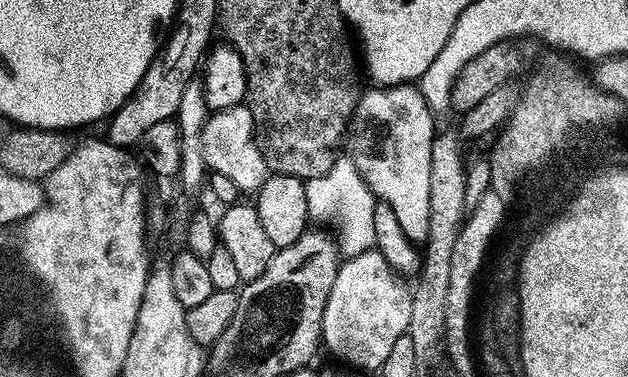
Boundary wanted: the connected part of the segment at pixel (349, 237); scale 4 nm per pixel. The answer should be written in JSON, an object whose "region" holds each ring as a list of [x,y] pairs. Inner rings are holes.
{"region":[[[349,155],[339,156],[327,174],[306,180],[305,185],[308,218],[314,222],[315,220],[337,222],[339,231],[337,243],[344,258],[355,257],[375,247],[373,209],[377,200]]]}

